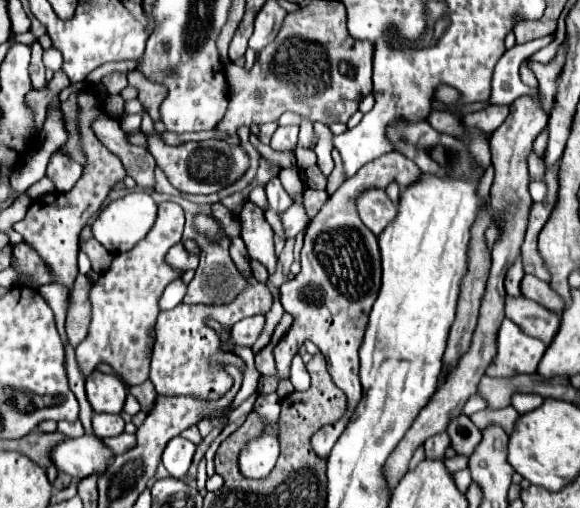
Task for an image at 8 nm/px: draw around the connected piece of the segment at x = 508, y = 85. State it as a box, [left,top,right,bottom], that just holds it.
[488,34,554,105]

